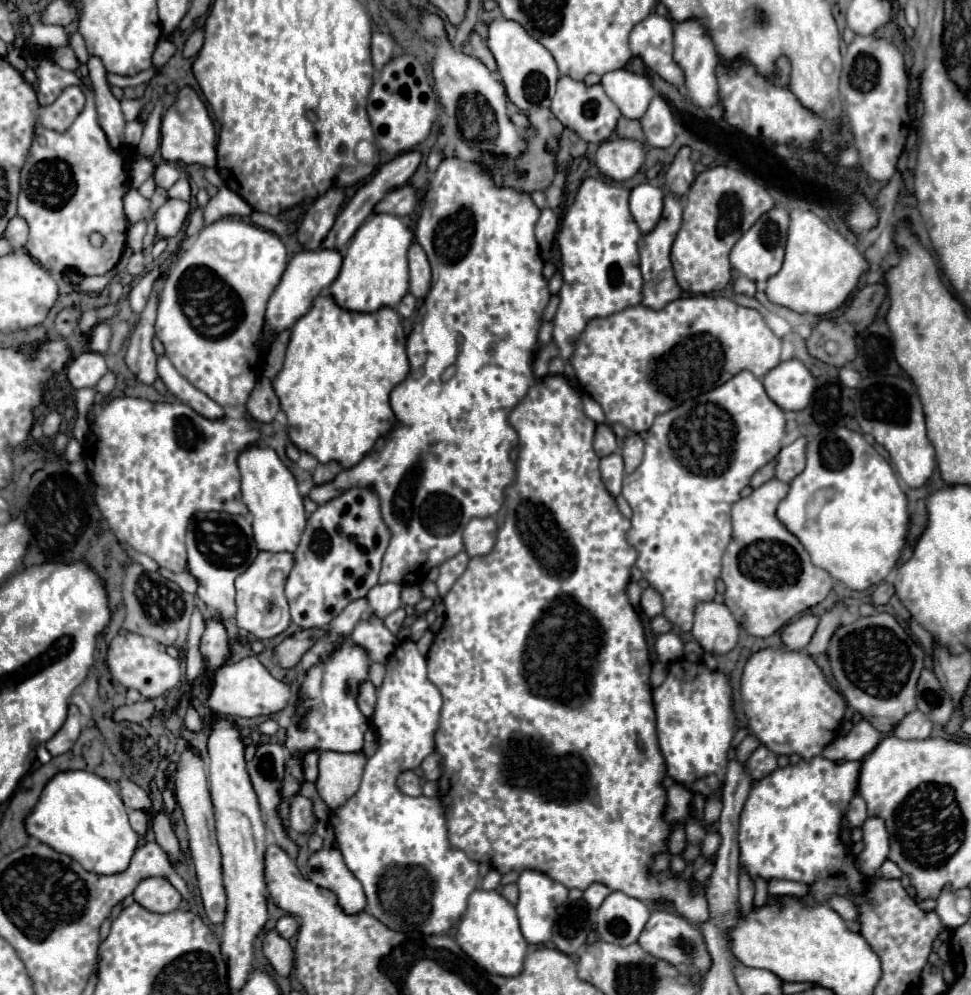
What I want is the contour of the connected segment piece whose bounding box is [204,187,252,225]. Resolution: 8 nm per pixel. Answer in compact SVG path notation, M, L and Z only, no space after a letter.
M222 187L208 203L206 211L204 211L204 219L206 225L220 219L220 217L232 217L232 215L250 215L252 207L234 191L230 191L228 187Z

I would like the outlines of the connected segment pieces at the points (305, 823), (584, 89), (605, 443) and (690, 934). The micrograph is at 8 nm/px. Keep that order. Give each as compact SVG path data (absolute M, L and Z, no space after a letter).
M296 795L290 807L290 829L298 835L310 835L316 827L312 801L304 795Z
M566 75L558 79L558 89L556 89L556 95L552 99L550 111L558 117L558 121L564 127L576 131L588 143L602 143L602 141L606 141L610 137L610 133L614 131L616 121L620 117L618 107L606 95L606 91L604 91L604 87L600 83L598 85L586 85L582 81L566 77Z
M598 425L596 427L596 437L594 437L594 451L604 457L604 455L612 455L618 449L616 443L616 435L610 429L610 425Z
M664 909L654 911L638 939L638 945L650 955L674 963L682 973L686 973L694 979L700 979L702 975L706 975L706 971L710 967L710 955L706 951L706 945L704 945L702 933L698 931L698 925L688 923L684 917L680 917L672 911L664 911Z

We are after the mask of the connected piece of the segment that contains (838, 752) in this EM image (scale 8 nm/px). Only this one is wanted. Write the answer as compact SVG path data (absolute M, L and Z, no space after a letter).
M862 719L860 723L854 725L854 729L846 737L834 739L824 749L822 755L830 761L840 761L840 759L862 761L870 751L874 751L878 743L880 743L880 733L866 719Z

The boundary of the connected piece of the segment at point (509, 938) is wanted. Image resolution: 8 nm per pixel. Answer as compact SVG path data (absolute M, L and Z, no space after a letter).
M476 889L468 897L468 909L458 925L456 941L470 955L482 969L494 975L518 975L524 965L524 957L528 951L528 943L520 933L516 909L510 901L506 901L498 891L484 891Z

